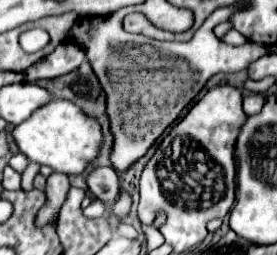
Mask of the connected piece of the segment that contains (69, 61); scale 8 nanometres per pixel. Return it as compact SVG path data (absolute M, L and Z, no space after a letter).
M60 43L52 55L44 57L42 61L34 63L26 73L24 79L26 81L38 81L38 79L52 79L52 77L60 77L66 75L74 69L78 69L82 65L82 61L86 59L84 51L78 45L72 43Z

